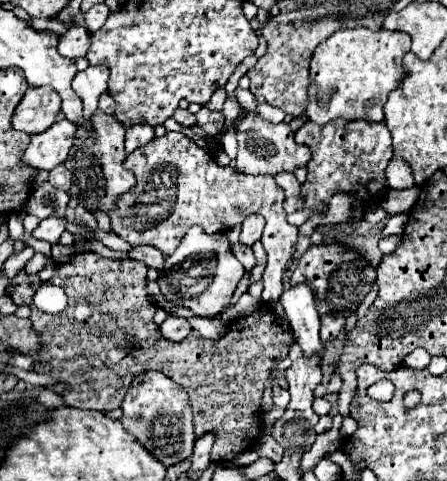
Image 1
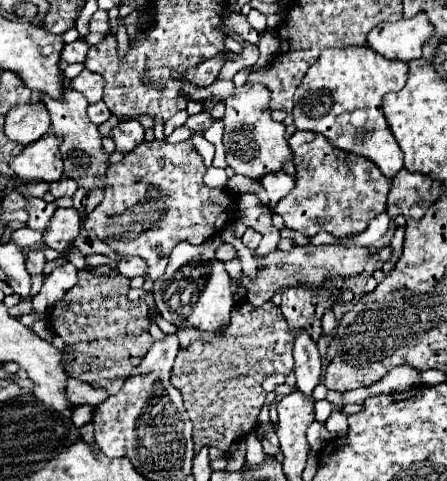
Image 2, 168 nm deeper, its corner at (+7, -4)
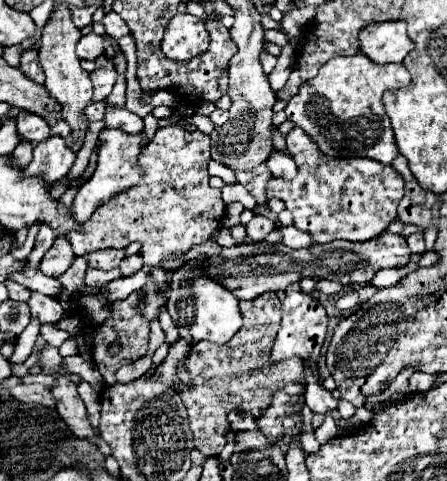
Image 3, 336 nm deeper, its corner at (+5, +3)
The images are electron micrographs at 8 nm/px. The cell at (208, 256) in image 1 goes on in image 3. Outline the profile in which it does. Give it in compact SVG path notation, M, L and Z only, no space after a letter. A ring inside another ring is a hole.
M199 254L193 260L187 260L183 266L171 272L171 282L167 290L167 308L179 330L179 336L189 344L199 340L209 340L215 344L225 344L241 328L239 300L217 280L211 280L207 274L207 256Z

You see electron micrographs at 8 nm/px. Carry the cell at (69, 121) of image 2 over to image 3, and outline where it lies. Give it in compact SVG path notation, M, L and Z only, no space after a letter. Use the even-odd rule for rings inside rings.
M59 6L51 12L51 16L43 28L41 48L39 48L41 66L45 70L45 84L43 86L45 86L47 94L61 104L63 120L71 126L71 130L89 126L89 120L85 116L85 106L91 104L91 94L93 94L89 72L85 72L79 66L79 58L75 54L75 44L77 44L79 36L81 36L81 32L71 22L71 14L69 14L67 6Z

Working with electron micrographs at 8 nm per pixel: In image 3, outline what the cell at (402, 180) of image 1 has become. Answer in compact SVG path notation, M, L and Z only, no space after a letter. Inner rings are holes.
M361 52L353 56L333 56L319 68L315 78L299 86L299 92L287 102L285 114L331 158L363 156L391 164L399 156L399 148L393 138L391 120L385 116L383 94L407 86L409 80L411 74L403 64L375 64Z

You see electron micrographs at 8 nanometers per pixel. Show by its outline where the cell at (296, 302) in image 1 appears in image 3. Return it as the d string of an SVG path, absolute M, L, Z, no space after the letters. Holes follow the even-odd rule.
M305 362L305 404L317 412L317 414L325 414L337 408L337 400L331 396L329 390L325 390L321 386L321 376Z

